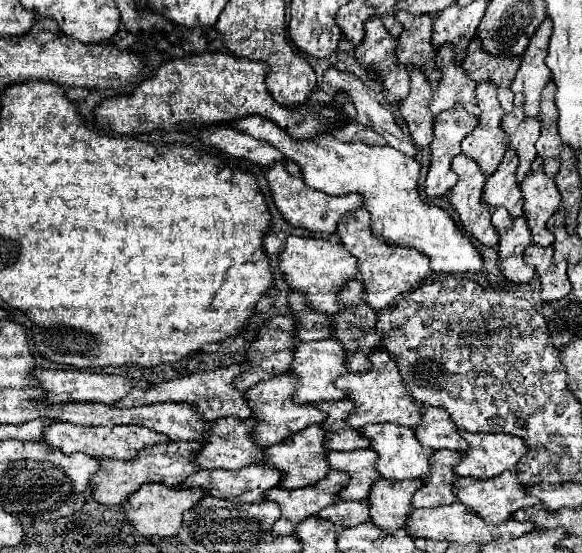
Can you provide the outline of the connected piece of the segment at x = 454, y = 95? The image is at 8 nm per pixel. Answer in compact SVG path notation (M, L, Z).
M447 45L437 51L435 67L441 71L441 81L431 97L429 111L433 117L437 117L441 111L453 109L455 105L461 105L467 113L479 115L479 109L475 105L475 83L467 81L463 77L463 69L455 63L455 57Z

